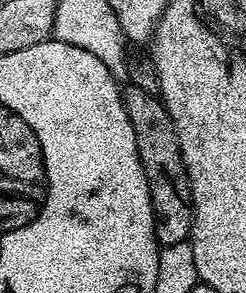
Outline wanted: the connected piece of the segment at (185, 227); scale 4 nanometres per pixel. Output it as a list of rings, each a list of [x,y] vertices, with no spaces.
[[[132,85],[123,90],[122,96],[130,127],[134,129],[134,139],[138,143],[146,183],[150,187],[150,203],[156,216],[156,240],[161,246],[188,241],[192,236],[192,192],[174,123],[155,92],[147,93],[142,86]]]

